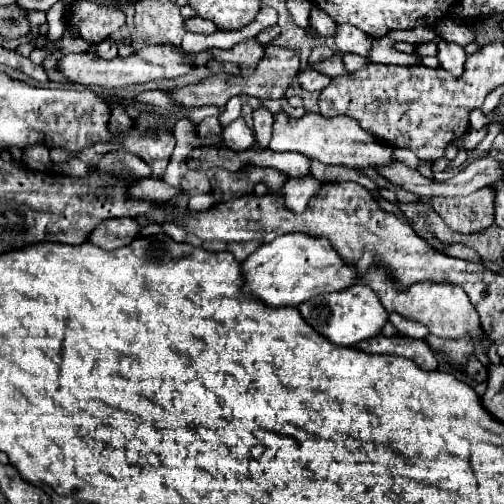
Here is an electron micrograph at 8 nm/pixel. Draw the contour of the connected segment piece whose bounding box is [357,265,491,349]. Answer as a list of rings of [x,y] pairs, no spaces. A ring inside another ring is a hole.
[[[373,265],[365,277],[361,277],[361,281],[357,283],[363,283],[363,285],[369,285],[379,297],[381,297],[381,303],[385,305],[385,309],[391,313],[391,311],[397,311],[399,315],[407,317],[407,319],[413,319],[413,321],[419,321],[423,323],[431,335],[439,335],[439,337],[451,337],[451,339],[457,339],[457,337],[463,337],[463,335],[469,335],[469,337],[477,337],[481,341],[481,347],[487,349],[489,347],[489,337],[485,337],[481,325],[479,325],[479,317],[477,317],[477,311],[473,309],[467,293],[459,287],[459,285],[451,285],[451,283],[435,283],[435,281],[421,281],[417,285],[411,285],[411,289],[397,289],[389,277],[389,273],[385,269],[381,269],[379,265]]]

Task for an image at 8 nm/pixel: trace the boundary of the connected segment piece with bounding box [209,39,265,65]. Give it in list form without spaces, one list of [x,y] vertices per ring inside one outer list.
[[[249,39],[249,41],[243,41],[239,45],[235,45],[233,49],[227,49],[227,51],[221,51],[221,49],[209,49],[217,61],[233,61],[233,63],[239,63],[239,65],[257,65],[261,59],[263,59],[263,47],[255,41],[255,39]]]

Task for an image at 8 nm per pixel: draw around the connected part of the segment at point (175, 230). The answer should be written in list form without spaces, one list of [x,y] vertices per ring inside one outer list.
[[[165,223],[165,225],[163,225],[163,229],[165,229],[165,233],[167,233],[173,241],[177,241],[177,243],[187,241],[187,231],[185,231],[185,229],[181,229],[179,225],[175,225],[175,223]]]

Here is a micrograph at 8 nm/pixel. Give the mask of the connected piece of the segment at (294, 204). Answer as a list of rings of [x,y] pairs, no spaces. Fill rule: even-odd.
[[[307,175],[303,179],[293,179],[289,177],[287,183],[283,185],[283,193],[285,193],[285,205],[295,211],[295,213],[303,213],[309,199],[313,197],[313,193],[317,193],[317,189],[321,187],[321,183]]]

